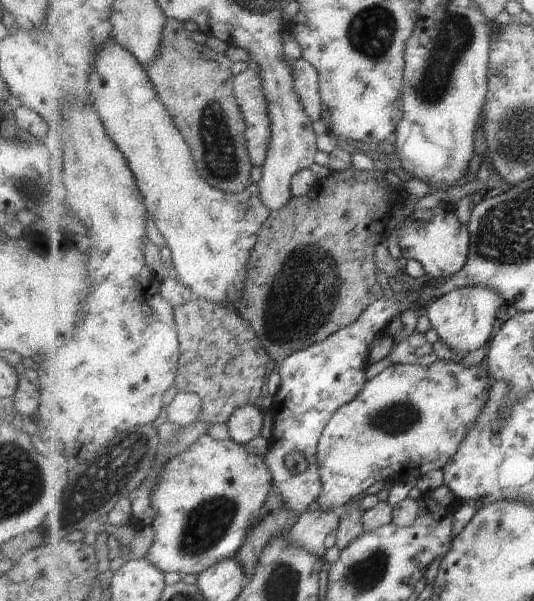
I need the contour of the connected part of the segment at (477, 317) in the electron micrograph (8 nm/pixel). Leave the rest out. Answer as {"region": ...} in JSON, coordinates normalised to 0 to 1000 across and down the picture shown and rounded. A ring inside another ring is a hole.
{"region":[[[875,476],[820,494],[796,509],[809,546],[822,566],[845,576],[854,586],[884,586],[914,577],[925,557],[925,541],[934,539],[933,516],[949,506],[946,496],[921,478]]]}

